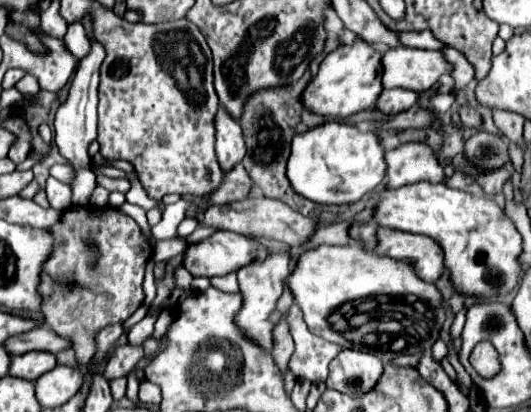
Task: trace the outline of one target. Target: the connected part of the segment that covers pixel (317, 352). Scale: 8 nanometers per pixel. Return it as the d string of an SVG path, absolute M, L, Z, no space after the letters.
M295 303L289 307L285 321L287 321L289 333L295 341L295 351L289 361L291 373L295 375L295 379L305 379L309 383L325 381L329 363L343 347L311 335L307 331L307 325L301 319L301 311Z

